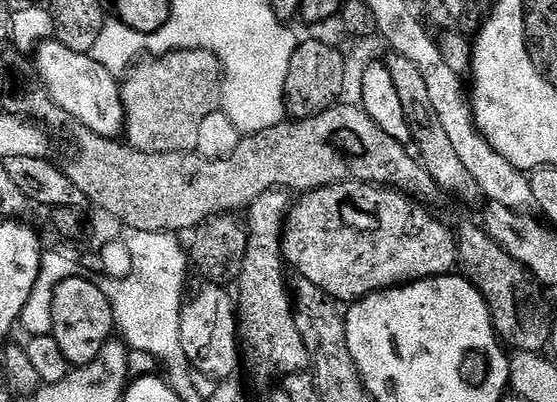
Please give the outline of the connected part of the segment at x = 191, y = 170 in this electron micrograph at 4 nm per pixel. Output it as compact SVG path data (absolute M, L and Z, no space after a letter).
M338 104L332 106L330 110L325 110L322 114L316 114L310 118L299 118L296 120L282 120L277 126L269 126L266 130L258 130L256 134L245 134L241 139L239 148L235 148L235 152L231 152L231 156L226 158L204 158L203 155L196 152L184 154L183 152L171 152L170 154L148 154L147 152L139 152L133 146L126 144L117 138L104 138L95 132L91 132L86 126L78 125L77 131L73 134L73 146L77 151L70 156L66 162L63 162L63 169L67 177L71 180L71 184L75 184L75 188L79 188L79 192L83 192L83 196L93 206L103 212L109 212L119 220L124 229L129 232L139 234L173 234L180 235L180 230L192 232L196 230L199 224L203 224L211 216L216 214L231 214L234 212L248 211L249 205L255 200L259 200L259 196L263 196L263 192L271 192L272 190L282 189L286 192L308 192L317 190L320 186L332 186L334 182L347 182L352 179L354 182L371 182L375 186L388 186L394 190L401 191L402 194L409 195L410 198L420 200L422 203L432 203L432 198L439 194L435 180L426 172L424 166L412 153L411 155L405 151L405 146L397 138L392 138L390 131L386 127L375 124L375 120L371 120L371 116L367 116L367 112L362 110L360 106L347 106Z

